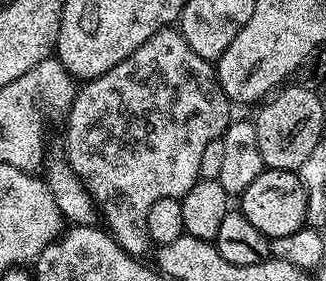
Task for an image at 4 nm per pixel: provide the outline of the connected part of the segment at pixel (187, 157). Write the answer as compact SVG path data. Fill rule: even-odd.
M167 27L165 29L160 30L159 33L156 35L152 35L152 39L148 39L144 44L139 47L136 51L132 51L132 55L128 55L128 59L124 59L120 63L116 63L116 67L112 67L107 71L104 75L100 75L99 77L87 80L85 82L86 85L77 90L74 94L74 106L70 108L70 115L66 118L64 122L64 128L66 128L66 161L70 164L70 169L72 172L75 173L76 176L82 180L82 185L84 188L90 192L90 197L92 200L98 204L97 212L100 214L102 212L102 217L106 222L104 222L105 228L108 230L111 237L114 238L115 243L119 245L120 248L123 249L125 253L129 253L131 255L143 255L142 253L146 253L149 251L151 252L152 249L152 242L150 236L148 235L148 223L146 222L146 216L148 215L148 210L152 208L152 203L156 203L156 199L168 199L169 197L177 197L179 199L182 198L188 191L192 191L192 187L197 181L200 179L198 176L198 172L200 171L200 158L204 150L208 147L208 143L212 143L213 141L219 140L222 134L225 133L227 127L230 126L232 120L232 114L230 114L230 109L232 110L232 103L226 98L224 95L224 91L220 87L220 83L218 82L216 76L216 69L213 64L209 61L205 61L200 55L196 55L196 51L192 51L192 47L188 47L188 43L184 38L182 38L181 32L177 28L174 27Z

